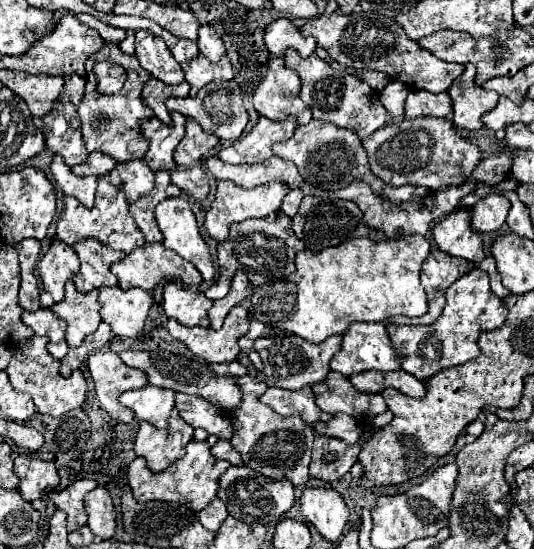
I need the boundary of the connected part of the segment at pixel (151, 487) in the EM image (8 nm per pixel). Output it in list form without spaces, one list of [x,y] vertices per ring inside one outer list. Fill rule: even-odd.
[[[191,441],[185,447],[185,455],[181,459],[177,459],[169,469],[161,471],[161,473],[153,473],[149,471],[149,467],[145,465],[143,457],[137,457],[129,469],[127,469],[127,479],[129,479],[129,487],[133,489],[133,495],[137,501],[167,501],[167,503],[181,503],[187,505],[191,511],[201,511],[203,507],[209,505],[209,501],[217,495],[217,481],[219,475],[227,469],[229,465],[221,459],[215,459],[211,455],[211,447],[207,441],[199,443],[199,441]]]

